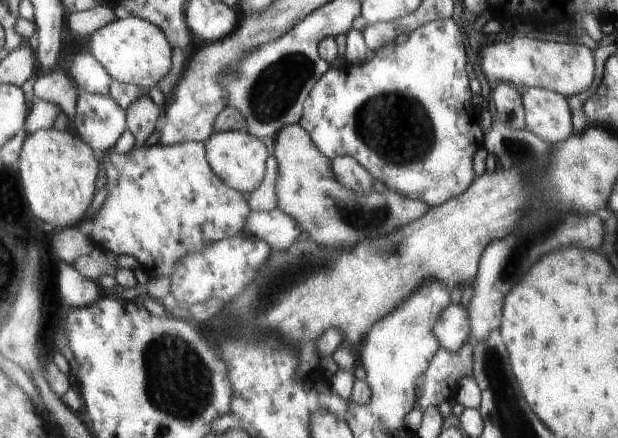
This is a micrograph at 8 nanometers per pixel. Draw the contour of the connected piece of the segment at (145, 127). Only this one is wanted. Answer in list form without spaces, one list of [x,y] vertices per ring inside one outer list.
[[[147,94],[139,96],[128,109],[128,129],[138,139],[138,147],[143,146],[149,135],[155,131],[157,120],[161,117],[161,109]]]

